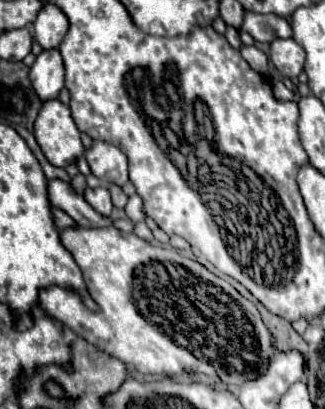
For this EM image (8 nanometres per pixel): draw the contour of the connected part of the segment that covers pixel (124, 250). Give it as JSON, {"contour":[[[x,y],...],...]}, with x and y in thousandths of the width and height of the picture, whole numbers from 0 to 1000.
{"contour":[[[209,555],[185,565],[185,589],[240,643],[265,692],[265,711],[295,736],[302,756],[277,760],[240,711],[172,697],[123,707],[117,741],[129,760],[154,765],[166,780],[215,800],[240,824],[258,824],[271,839],[295,844],[320,863],[369,878],[375,888],[412,892],[425,907],[462,917],[615,907],[634,917],[671,917],[689,936],[738,941],[745,932],[788,927],[818,907],[831,863],[843,853],[837,819],[812,800],[782,741],[751,731],[689,682],[652,672],[628,653],[609,653],[603,667],[591,667],[560,643],[548,643],[548,614],[474,604],[455,589],[418,579],[412,570],[382,570],[357,555]]]}

